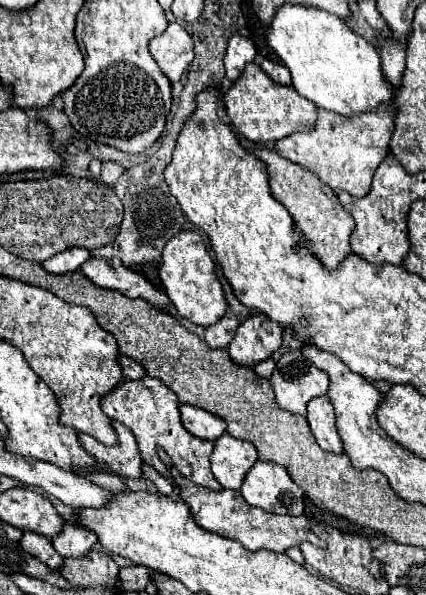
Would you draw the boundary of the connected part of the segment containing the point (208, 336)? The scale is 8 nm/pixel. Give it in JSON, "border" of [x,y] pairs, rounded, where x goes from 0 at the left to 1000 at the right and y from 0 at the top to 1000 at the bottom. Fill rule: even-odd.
{"border":[[[538,523],[533,533],[519,536],[519,543],[481,553],[481,576],[500,587],[528,587],[547,573],[556,550],[561,550],[561,536]]]}

